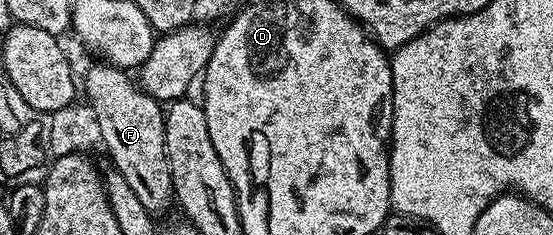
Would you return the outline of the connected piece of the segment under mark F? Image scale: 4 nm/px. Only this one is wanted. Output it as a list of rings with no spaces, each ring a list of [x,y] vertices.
[[[96,63],[85,73],[85,93],[99,119],[100,144],[109,152],[112,168],[127,179],[146,210],[157,215],[174,200],[171,167],[165,150],[165,114],[162,102],[141,90],[128,72],[108,63]]]

